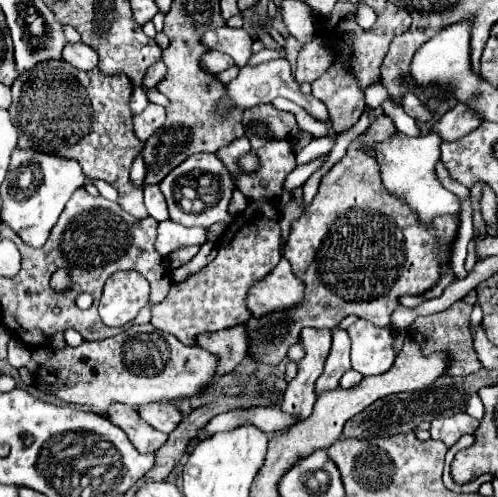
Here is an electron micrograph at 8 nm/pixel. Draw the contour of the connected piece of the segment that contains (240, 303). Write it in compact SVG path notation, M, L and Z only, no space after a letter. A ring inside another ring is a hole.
M273 138L269 140L263 148L257 150L257 156L261 160L261 168L257 170L257 174L241 174L237 168L237 160L241 154L226 154L226 147L222 147L219 152L215 152L215 156L219 160L225 162L235 186L247 196L247 208L237 214L233 218L233 222L227 226L223 238L219 240L217 246L217 256L215 260L211 260L203 270L199 270L197 274L189 276L185 282L181 284L173 284L167 298L161 304L151 304L151 324L167 334L173 334L177 340L181 340L187 346L195 346L197 344L197 336L205 334L205 332L217 332L217 330L225 330L237 324L243 324L251 318L251 312L247 308L247 296L251 286L255 286L257 282L261 282L279 262L281 258L281 234L279 234L279 208L275 204L277 196L283 194L283 182L287 178L287 174L297 166L295 162L295 144L293 138Z

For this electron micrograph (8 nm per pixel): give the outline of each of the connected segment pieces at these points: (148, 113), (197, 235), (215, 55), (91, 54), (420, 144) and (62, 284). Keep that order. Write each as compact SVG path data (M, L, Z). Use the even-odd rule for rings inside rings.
M149 102L147 108L133 118L133 128L139 140L147 140L166 120L166 110L162 106Z
M171 220L159 222L159 232L157 232L157 242L155 248L161 252L161 256L169 256L171 252L191 246L191 244L205 244L205 230L203 227L187 227L175 224Z
M209 50L209 52L205 52L205 54L201 56L201 68L203 68L205 72L211 72L213 76L219 74L219 72L223 72L223 70L227 70L227 68L231 68L233 64L235 64L235 62L233 62L231 56L221 54L221 52L217 52L217 50Z
M83 42L65 44L63 60L73 64L79 70L93 70L97 66L97 62L99 62L97 60L97 52L93 48L89 48L87 44L83 44Z
M393 132L387 140L363 148L369 156L377 160L381 170L381 180L387 192L399 198L401 202L405 202L417 214L419 224L425 228L431 228L433 220L439 216L461 216L461 200L441 184L435 172L435 166L441 156L439 146L441 140L439 136L433 134L411 138L403 132Z
M57 270L53 276L51 276L51 286L53 286L53 290L57 290L57 292L67 292L67 288L69 288L69 272L67 270Z

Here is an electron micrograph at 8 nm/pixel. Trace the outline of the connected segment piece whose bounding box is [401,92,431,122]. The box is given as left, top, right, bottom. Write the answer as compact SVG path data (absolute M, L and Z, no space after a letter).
M407 92L407 94L401 98L401 106L403 106L403 110L405 110L411 118L415 118L415 120L421 120L421 122L431 120L431 112L427 110L425 104L421 104L421 102L417 100L417 96L415 96L413 92Z

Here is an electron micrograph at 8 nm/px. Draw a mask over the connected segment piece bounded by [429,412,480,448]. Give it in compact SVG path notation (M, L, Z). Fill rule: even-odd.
M461 412L453 416L435 419L431 422L431 438L441 440L447 448L451 448L461 436L473 434L477 430L480 421L470 417L467 413Z

